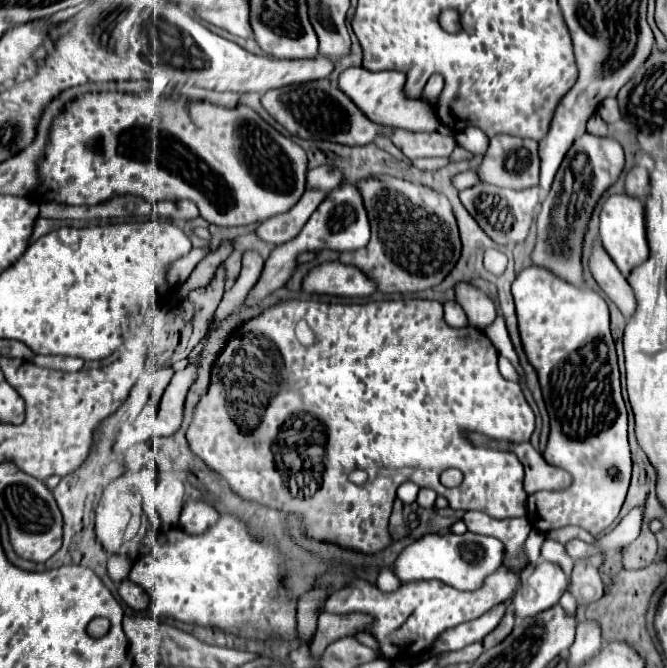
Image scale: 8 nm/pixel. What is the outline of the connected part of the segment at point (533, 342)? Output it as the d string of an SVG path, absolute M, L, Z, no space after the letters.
M545 267L523 269L513 281L513 299L523 349L529 363L539 373L543 399L551 417L551 433L543 457L547 463L571 473L573 483L561 491L539 491L539 451L535 451L531 443L493 443L479 435L471 435L471 441L517 453L525 467L523 487L525 493L529 493L527 517L535 529L549 533L553 529L577 525L597 537L619 515L633 465L627 441L627 409L619 387L607 303L593 289L563 281Z

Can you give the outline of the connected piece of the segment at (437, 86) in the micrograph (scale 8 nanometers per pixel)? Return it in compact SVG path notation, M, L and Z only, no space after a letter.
M433 75L433 77L429 77L429 81L427 81L427 85L425 85L423 93L421 93L421 101L425 101L427 105L435 105L441 91L443 91L443 77Z

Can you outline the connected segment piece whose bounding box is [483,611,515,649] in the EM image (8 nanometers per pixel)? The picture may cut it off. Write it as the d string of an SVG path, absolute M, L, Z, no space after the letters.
M507 611L505 617L501 619L501 623L483 639L483 649L491 649L491 647L495 647L497 643L501 643L501 641L511 633L513 621L515 621L515 617L511 617L511 611Z

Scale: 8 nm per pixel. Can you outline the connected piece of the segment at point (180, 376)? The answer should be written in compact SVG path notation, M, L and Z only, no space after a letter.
M187 367L183 371L177 371L171 379L171 383L167 385L163 399L161 399L161 409L159 409L159 419L163 421L165 429L159 431L159 435L171 435L173 431L177 431L177 427L181 425L181 417L183 417L183 401L187 395L189 385L195 379L195 367Z

